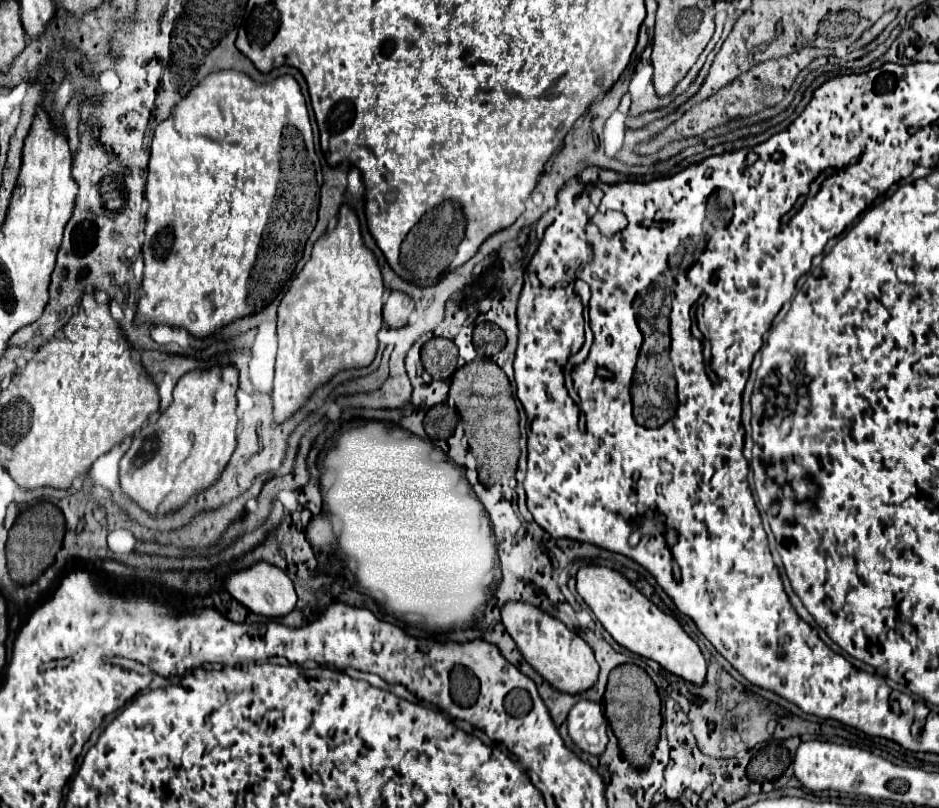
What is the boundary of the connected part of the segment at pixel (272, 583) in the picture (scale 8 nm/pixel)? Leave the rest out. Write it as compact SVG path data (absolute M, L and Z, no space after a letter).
M255 564L249 570L241 570L227 576L227 590L229 594L239 600L245 608L249 608L253 614L267 616L267 618L281 618L289 614L295 608L297 596L293 590L293 582L281 568L273 568L271 564Z

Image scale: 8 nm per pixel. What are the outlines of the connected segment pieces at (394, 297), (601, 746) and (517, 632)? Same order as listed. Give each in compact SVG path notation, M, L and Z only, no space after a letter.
M391 292L383 304L383 320L389 328L403 328L413 312L413 300L403 292Z
M581 700L569 712L569 736L577 748L601 756L607 746L607 720L599 704Z
M521 602L505 604L501 616L505 630L515 640L523 658L533 666L539 676L553 684L555 690L559 688L567 694L581 694L595 686L599 676L599 664L595 662L591 646L567 626L563 626L557 618L549 616L547 612L541 612L539 608L531 608L531 604Z

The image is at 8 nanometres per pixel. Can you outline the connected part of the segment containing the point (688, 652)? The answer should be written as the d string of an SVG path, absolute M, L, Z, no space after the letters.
M585 566L577 572L577 592L619 646L659 662L667 672L689 680L695 686L705 684L707 664L695 640L687 636L675 618L661 612L651 600L633 588L623 574L603 566Z

